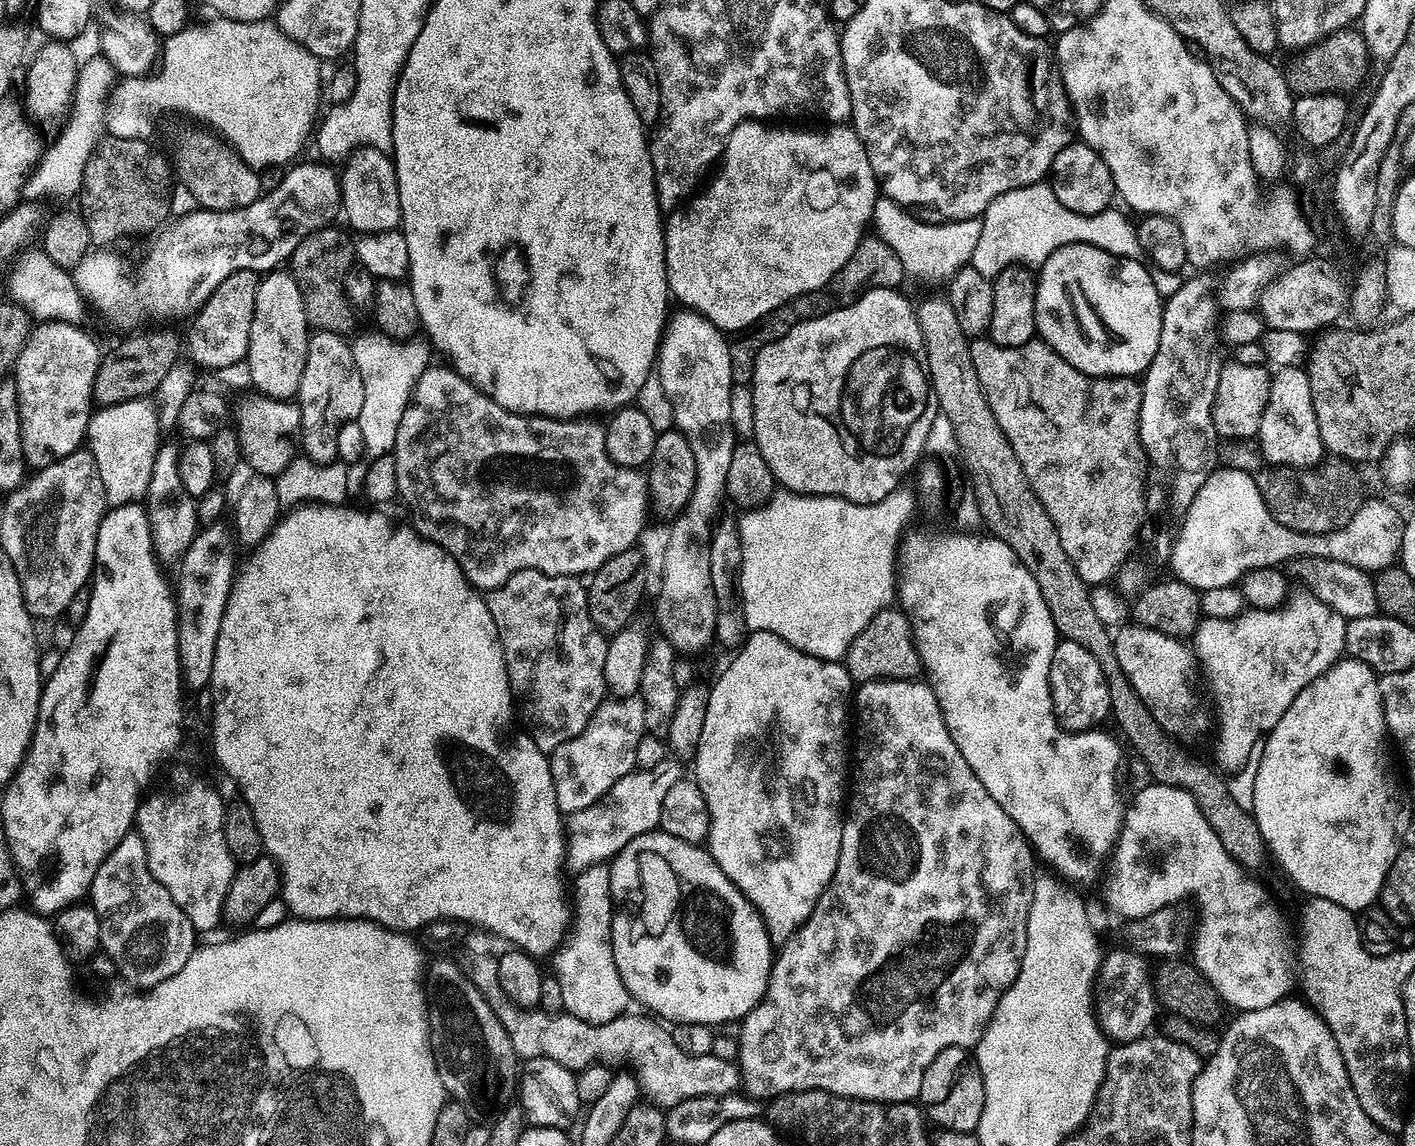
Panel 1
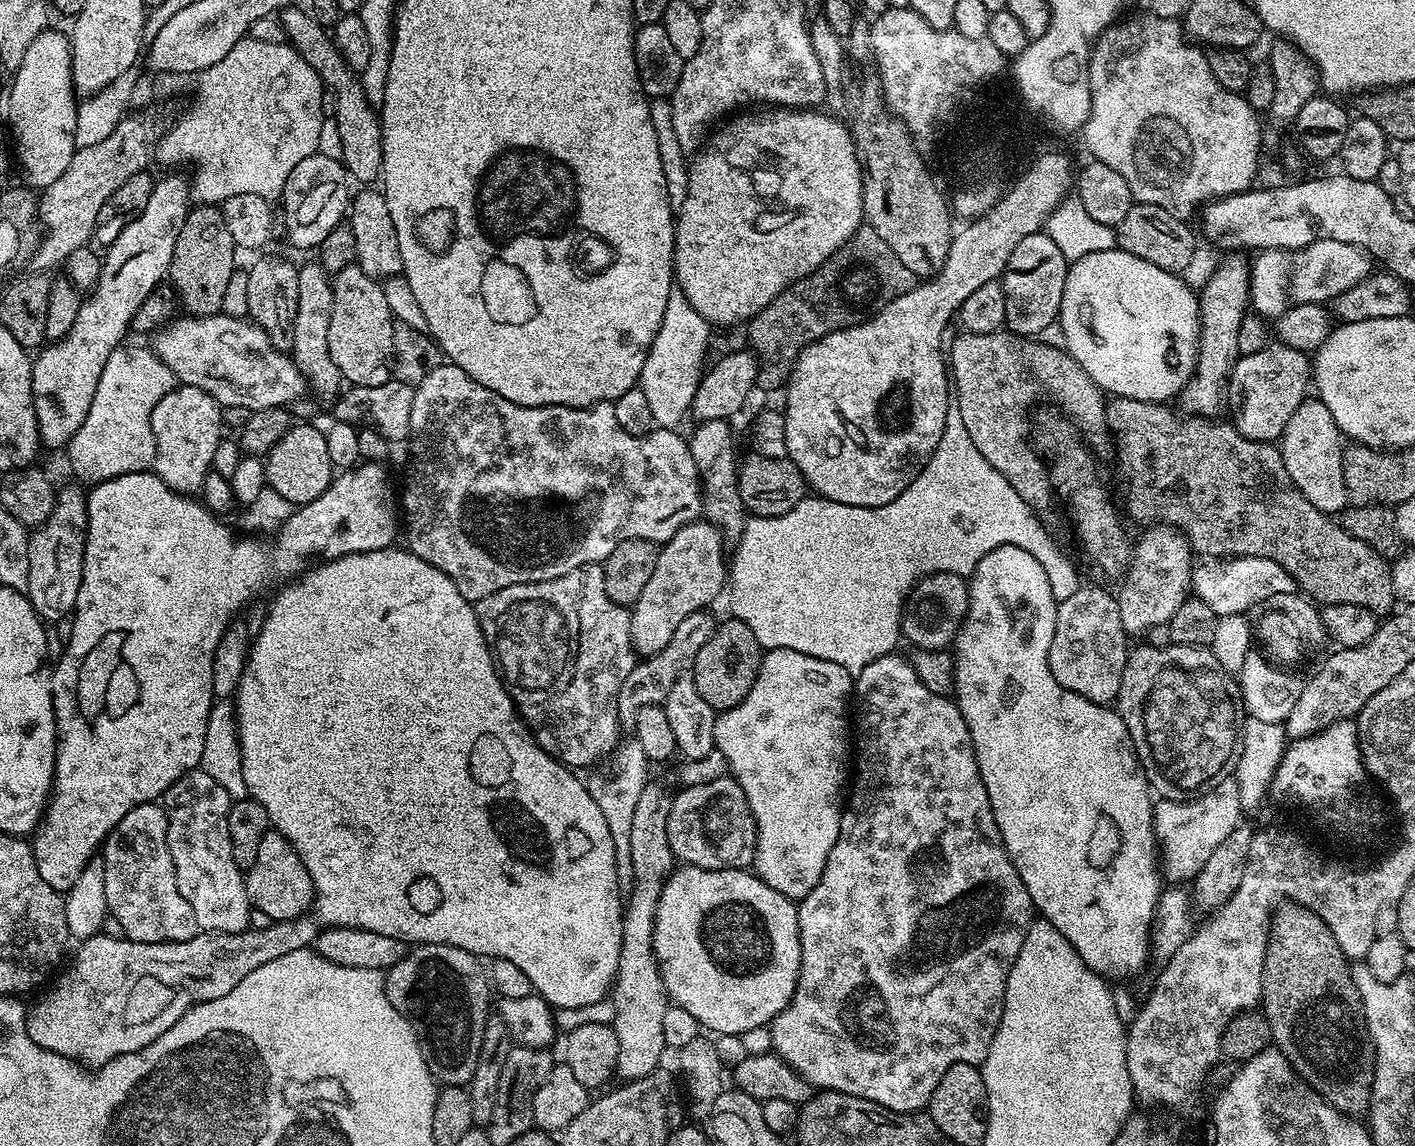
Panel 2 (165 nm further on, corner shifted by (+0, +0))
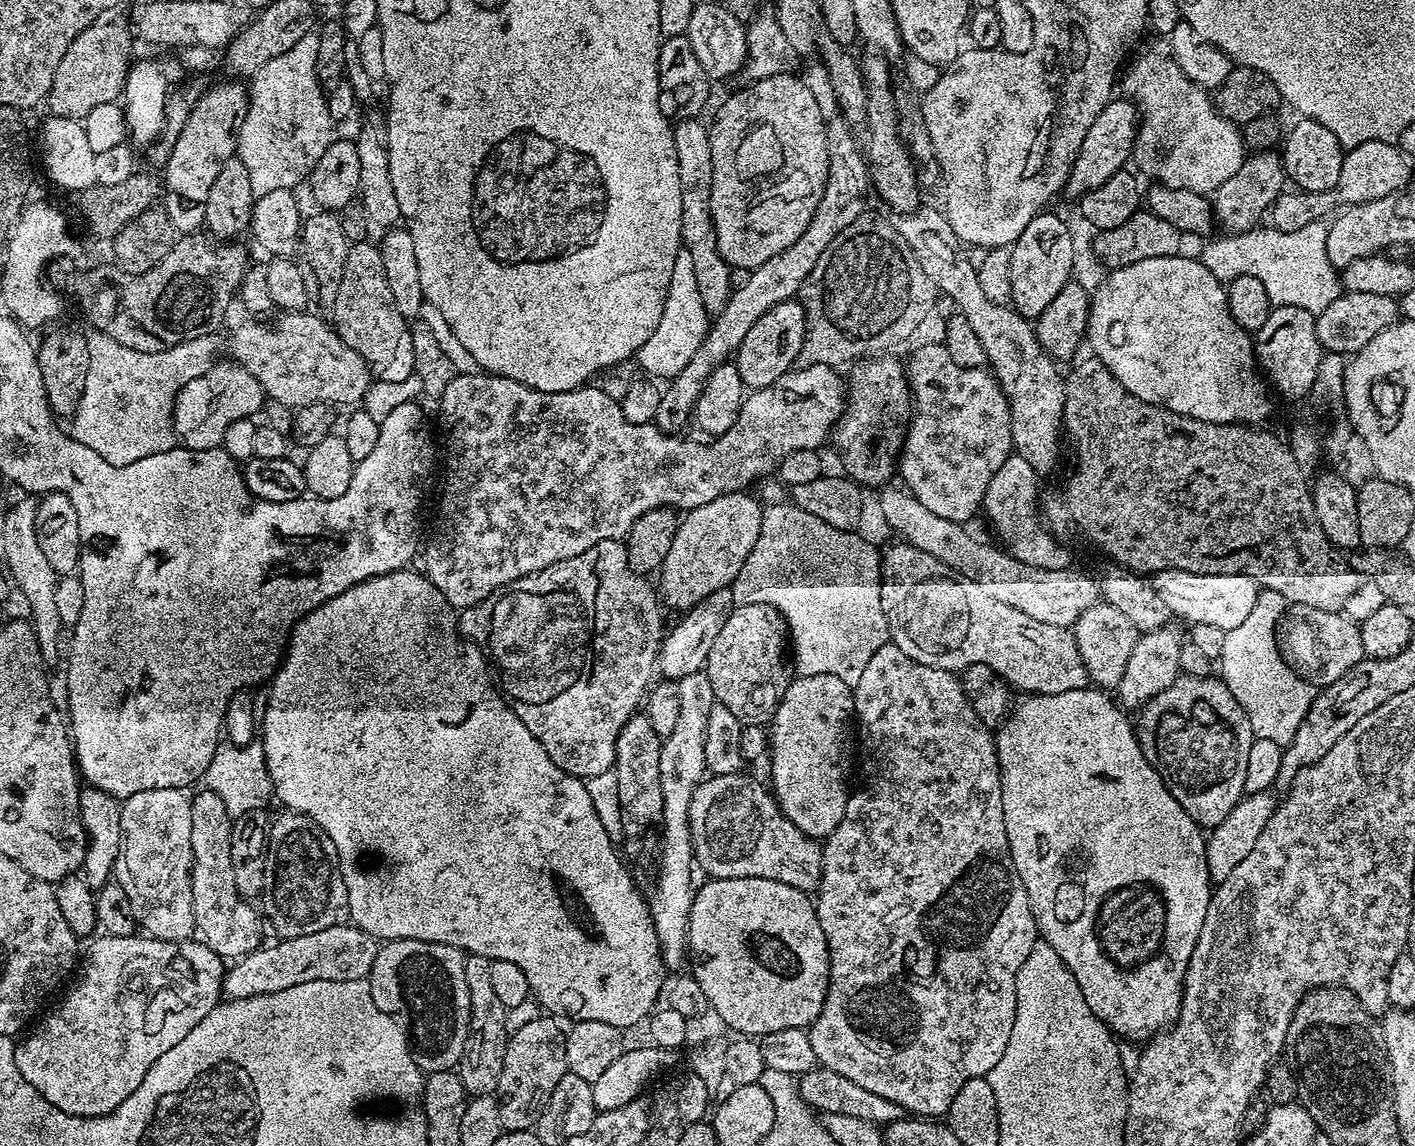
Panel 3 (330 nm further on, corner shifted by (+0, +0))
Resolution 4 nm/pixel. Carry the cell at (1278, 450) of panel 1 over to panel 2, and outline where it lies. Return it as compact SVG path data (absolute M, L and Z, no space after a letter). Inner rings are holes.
M1306 398L1290 414L1290 420L1286 422L1280 434L1278 447L1282 456L1282 466L1286 468L1286 474L1292 480L1292 485L1299 490L1315 508L1329 514L1343 513L1349 507L1346 485L1343 481L1342 466L1345 445L1342 441L1340 427L1334 422L1334 414L1326 410L1326 406L1319 398Z

